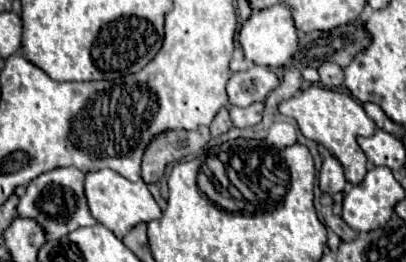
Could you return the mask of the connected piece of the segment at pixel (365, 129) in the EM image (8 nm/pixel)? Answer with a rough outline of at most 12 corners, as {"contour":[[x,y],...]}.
{"contour":[[311,84],[281,102],[305,138],[355,186],[367,160],[357,136],[375,122],[353,96]]}

